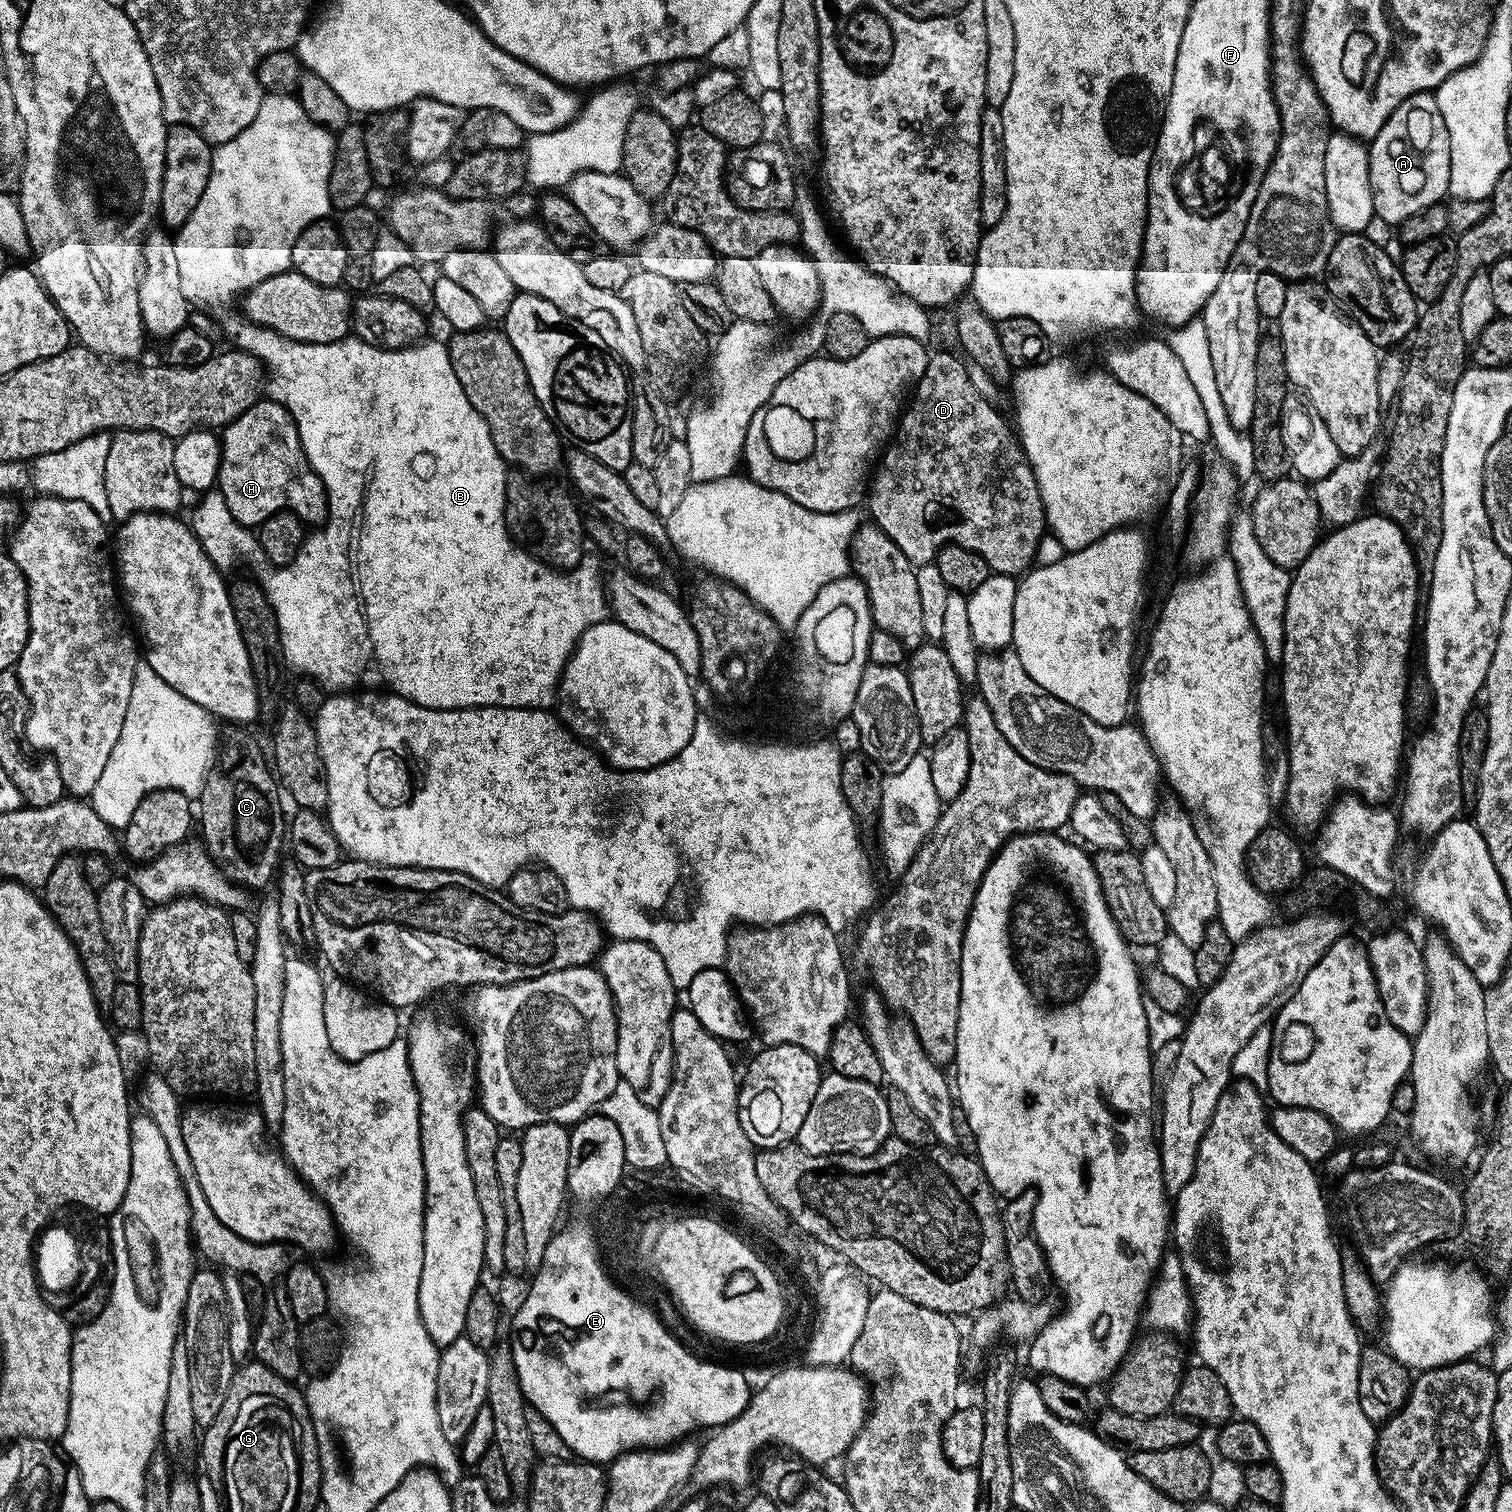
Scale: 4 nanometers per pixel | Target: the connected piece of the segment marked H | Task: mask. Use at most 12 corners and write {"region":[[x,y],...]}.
{"region":[[257,400],[224,425],[218,491],[259,526],[328,518],[294,418]]}

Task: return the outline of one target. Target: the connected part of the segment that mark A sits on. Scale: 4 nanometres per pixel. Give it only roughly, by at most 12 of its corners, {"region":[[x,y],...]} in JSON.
{"region":[[1432,92],[1370,141],[1373,213],[1393,226],[1448,196],[1450,134]]}

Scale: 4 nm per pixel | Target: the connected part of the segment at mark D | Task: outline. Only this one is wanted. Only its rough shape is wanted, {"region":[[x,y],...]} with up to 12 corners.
{"region":[[936,351],[871,477],[913,566],[1033,567],[1042,494],[1013,425]]}

